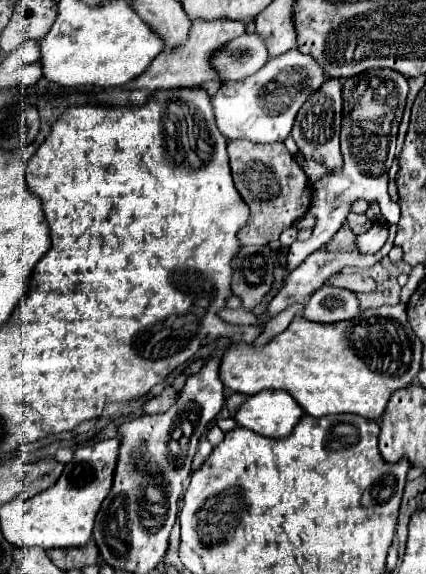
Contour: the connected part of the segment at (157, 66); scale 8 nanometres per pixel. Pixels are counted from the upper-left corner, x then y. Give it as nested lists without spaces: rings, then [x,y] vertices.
[[[195,18],[195,20],[191,20],[191,32],[181,46],[165,48],[151,62],[151,68],[147,68],[147,72],[143,72],[143,76],[139,76],[139,80],[133,80],[131,84],[127,84],[123,88],[105,90],[99,96],[95,96],[95,102],[107,102],[107,104],[117,104],[117,106],[127,106],[127,104],[141,106],[159,88],[199,86],[203,82],[215,80],[215,72],[211,72],[211,68],[207,68],[207,56],[211,52],[215,52],[215,48],[219,48],[219,44],[225,44],[225,40],[221,40],[221,38],[235,38],[241,32],[245,32],[243,22],[235,22],[229,18],[217,18],[217,20]]]

